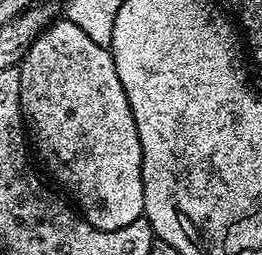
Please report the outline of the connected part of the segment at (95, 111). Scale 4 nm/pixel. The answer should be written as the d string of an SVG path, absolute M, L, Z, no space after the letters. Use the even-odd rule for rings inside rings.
M66 17L58 18L46 31L29 47L29 52L19 64L21 73L21 114L27 124L31 136L31 147L41 154L47 170L53 174L57 183L62 183L69 190L68 198L75 204L82 219L100 231L123 229L123 225L131 225L131 221L142 218L145 213L143 205L143 169L141 168L141 146L139 133L135 125L135 117L131 113L131 105L127 101L127 93L123 93L123 81L119 81L119 73L115 73L115 61L108 47L100 47Z

